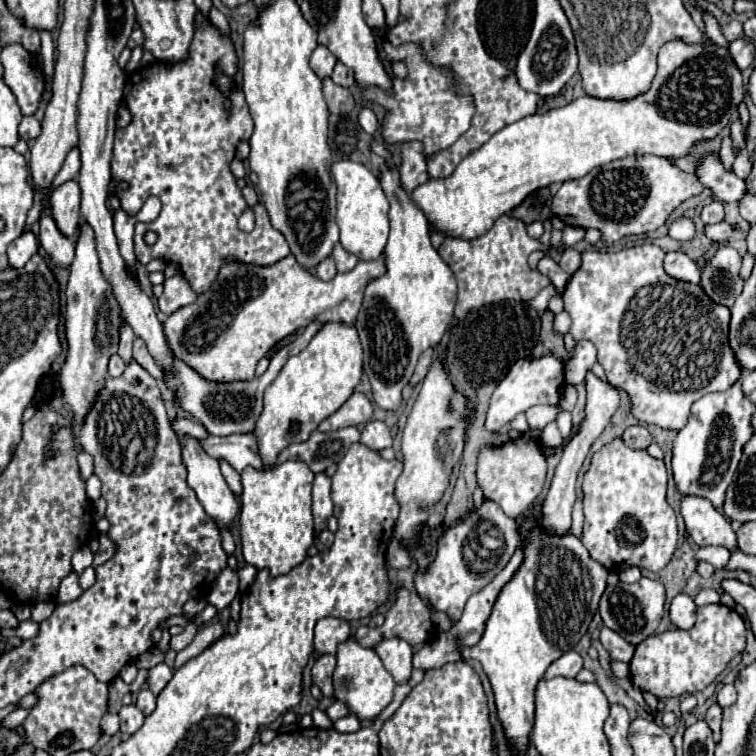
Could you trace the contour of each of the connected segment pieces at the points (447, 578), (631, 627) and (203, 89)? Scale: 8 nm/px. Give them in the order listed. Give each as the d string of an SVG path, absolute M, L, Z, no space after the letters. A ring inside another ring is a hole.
M485 501L479 509L477 515L469 515L465 517L459 525L451 527L443 539L439 541L439 547L437 547L437 557L431 565L431 569L425 573L425 575L417 575L415 577L415 587L417 587L417 593L427 599L437 611L443 611L449 615L451 621L457 621L463 613L463 607L467 603L467 599L475 593L475 591L481 591L505 565L507 561L511 559L515 547L519 543L519 525L515 519L509 519L501 507L493 501Z
M641 577L641 581L633 585L627 583L607 585L599 603L599 613L609 629L619 633L631 645L639 645L645 637L653 635L661 623L661 617L665 613L665 587L659 581L647 577Z
M197 13L195 23L195 37L189 49L189 59L185 63L165 63L155 61L147 67L137 69L131 77L135 83L125 83L123 99L127 103L127 109L133 115L133 121L125 129L117 129L115 133L115 149L113 149L113 161L111 161L111 175L113 181L125 179L129 183L129 189L119 193L121 209L129 215L135 215L141 211L147 197L155 195L161 199L161 213L151 223L137 223L135 225L135 257L143 265L147 265L151 259L161 257L169 263L177 263L183 271L183 277L191 285L195 293L201 293L209 289L209 285L215 281L219 265L223 259L237 259L243 263L253 265L271 265L283 257L289 255L289 245L285 237L273 229L269 215L263 205L255 205L255 229L251 233L243 233L237 227L239 215L247 209L247 203L241 195L241 189L235 183L235 177L229 169L231 159L235 157L235 147L239 141L247 141L253 133L253 121L245 103L245 97L239 89L231 95L231 113L223 107L223 95L213 85L215 65L219 65L229 77L237 71L237 55L233 49L233 43L229 37L219 35L219 31ZM147 229L153 229L159 239L153 247L145 245L143 235Z

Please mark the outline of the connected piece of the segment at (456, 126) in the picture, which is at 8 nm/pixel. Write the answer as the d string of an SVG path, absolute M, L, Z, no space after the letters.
M389 41L383 43L385 55L389 61L403 59L409 67L407 79L393 77L393 89L395 95L389 97L381 89L367 89L363 91L363 97L367 101L379 103L385 109L389 109L389 115L383 121L383 137L387 143L399 143L399 141L411 141L419 139L425 143L425 155L437 153L449 145L453 145L467 129L473 117L473 101L471 97L457 97L453 89L449 87L449 75L443 69L435 69L425 63L421 49L417 45L401 45L393 47Z

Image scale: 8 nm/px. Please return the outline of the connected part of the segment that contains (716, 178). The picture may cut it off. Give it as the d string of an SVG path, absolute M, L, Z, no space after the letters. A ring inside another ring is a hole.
M707 157L697 167L697 177L705 187L709 187L715 193L719 201L725 203L740 201L741 197L747 193L745 181L739 179L735 173L725 171L719 157Z

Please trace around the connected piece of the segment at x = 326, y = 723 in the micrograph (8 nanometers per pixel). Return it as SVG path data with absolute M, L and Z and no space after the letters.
M314 708L311 712L311 716L315 727L323 730L333 729L333 722L329 719L325 712Z

